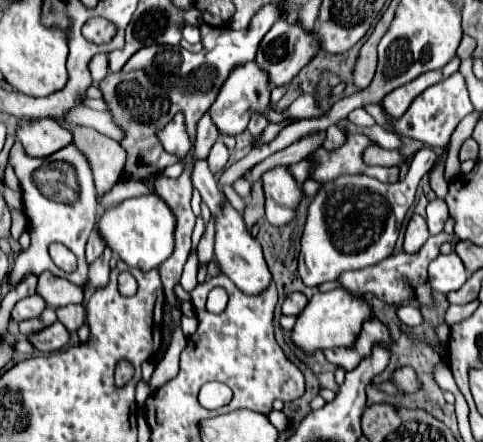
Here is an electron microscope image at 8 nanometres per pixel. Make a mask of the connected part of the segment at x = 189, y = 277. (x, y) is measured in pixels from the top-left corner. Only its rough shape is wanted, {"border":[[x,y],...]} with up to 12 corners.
{"border":[[197,250],[189,254],[181,286],[191,292],[197,286]]}

